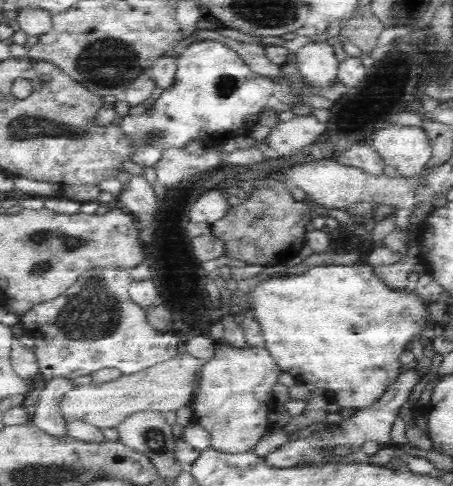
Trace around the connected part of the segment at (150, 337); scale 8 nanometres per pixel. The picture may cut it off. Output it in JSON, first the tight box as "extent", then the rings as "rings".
{"extent":[20,262,179,381],"rings":[[[110,262],[108,265],[91,266],[82,270],[58,298],[31,308],[20,321],[24,333],[34,338],[39,370],[46,381],[54,379],[74,380],[78,376],[88,376],[101,368],[118,368],[124,375],[144,371],[179,355],[178,341],[174,330],[158,331],[146,320],[146,309],[131,299],[129,290],[133,286],[129,266]]]}

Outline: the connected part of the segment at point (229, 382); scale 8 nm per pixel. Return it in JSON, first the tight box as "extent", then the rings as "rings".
{"extent":[191,341,281,454],"rings":[[[224,341],[216,342],[214,356],[198,372],[191,404],[194,421],[208,431],[212,449],[226,454],[257,451],[257,444],[276,428],[270,424],[270,414],[276,410],[272,388],[281,373],[264,346],[237,348]]]}

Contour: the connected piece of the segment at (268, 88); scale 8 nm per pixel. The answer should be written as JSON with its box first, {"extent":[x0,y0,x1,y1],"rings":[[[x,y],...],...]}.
{"extent":[119,40,299,167],"rings":[[[193,40],[180,56],[176,58],[177,71],[175,81],[170,90],[164,91],[155,102],[154,114],[141,116],[127,115],[119,128],[126,137],[126,147],[130,149],[129,158],[142,167],[154,166],[160,158],[160,150],[164,146],[183,148],[191,139],[202,139],[209,147],[219,146],[228,138],[249,134],[259,122],[259,116],[266,109],[274,112],[288,111],[293,103],[299,101],[291,94],[289,81],[269,79],[254,74],[248,64],[226,44],[214,40]]]}

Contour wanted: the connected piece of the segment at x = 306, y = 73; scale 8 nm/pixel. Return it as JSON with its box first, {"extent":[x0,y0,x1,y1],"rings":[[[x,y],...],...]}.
{"extent":[296,42,339,91],"rings":[[[331,42],[307,43],[297,50],[296,63],[307,85],[318,91],[331,89],[338,83],[339,62]]]}

